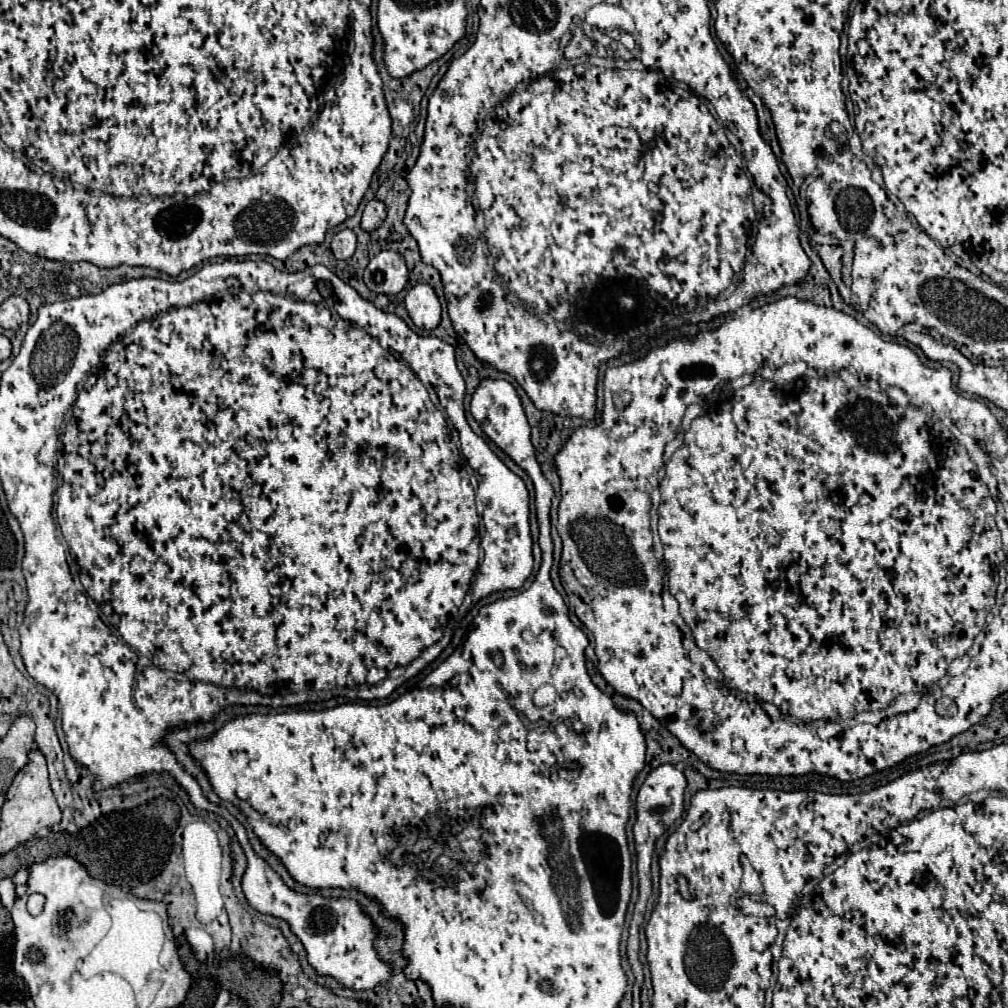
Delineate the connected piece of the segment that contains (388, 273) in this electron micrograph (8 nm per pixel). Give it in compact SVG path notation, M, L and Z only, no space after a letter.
M380 251L364 271L364 283L374 293L398 293L408 285L408 267L396 251Z

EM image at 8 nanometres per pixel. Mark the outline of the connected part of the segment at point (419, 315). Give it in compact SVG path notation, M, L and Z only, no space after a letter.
M414 285L406 295L406 309L416 327L434 329L440 323L442 307L430 285Z

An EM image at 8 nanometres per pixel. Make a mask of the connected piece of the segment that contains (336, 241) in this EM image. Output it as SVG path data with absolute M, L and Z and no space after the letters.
M344 229L332 239L332 253L336 259L350 259L356 251L356 235L350 229Z

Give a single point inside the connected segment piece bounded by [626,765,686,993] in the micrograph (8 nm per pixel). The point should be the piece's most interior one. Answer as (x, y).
(660, 801)

